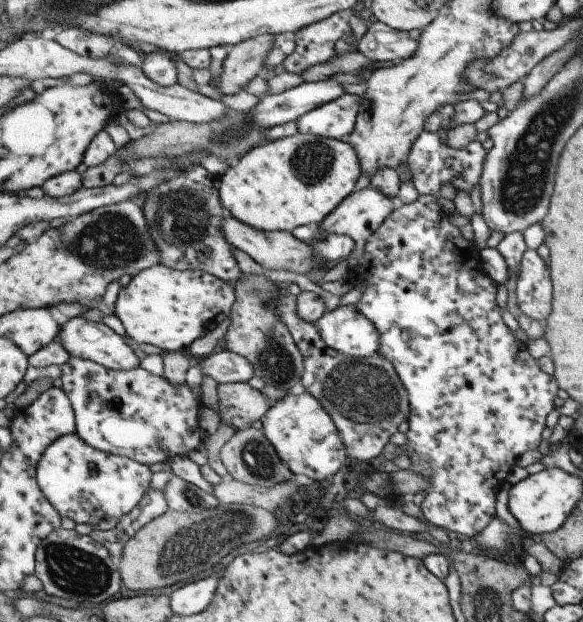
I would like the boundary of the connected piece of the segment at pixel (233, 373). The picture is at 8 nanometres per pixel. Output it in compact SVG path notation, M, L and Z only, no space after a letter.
M225 347L218 348L199 364L203 375L209 374L219 384L251 382L256 375L253 364L246 357Z

